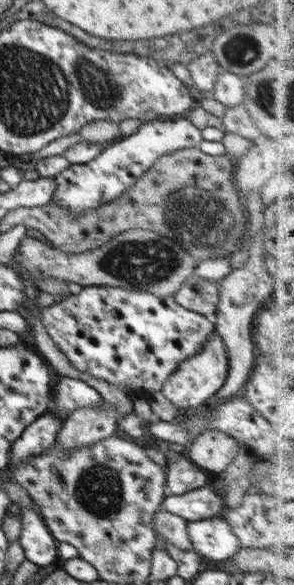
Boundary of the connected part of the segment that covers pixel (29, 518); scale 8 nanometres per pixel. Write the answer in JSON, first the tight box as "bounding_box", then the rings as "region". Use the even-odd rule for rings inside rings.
{"bounding_box":[18,508,58,566],"region":[[[21,508],[21,532],[18,538],[25,558],[37,566],[49,566],[58,558],[56,538],[36,510]]]}

